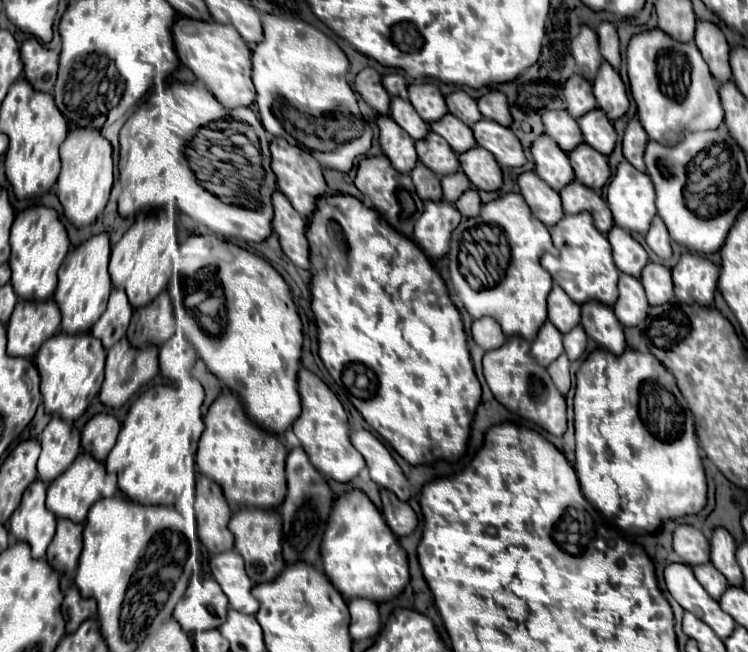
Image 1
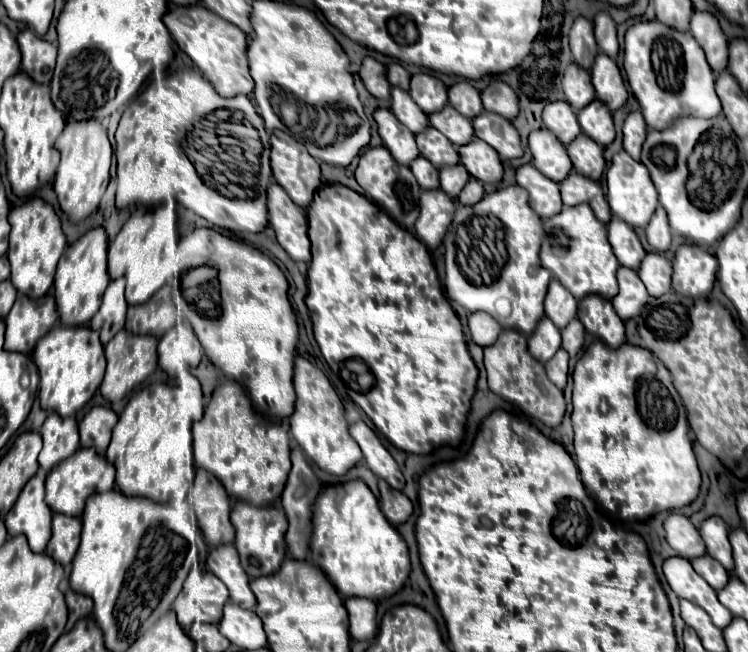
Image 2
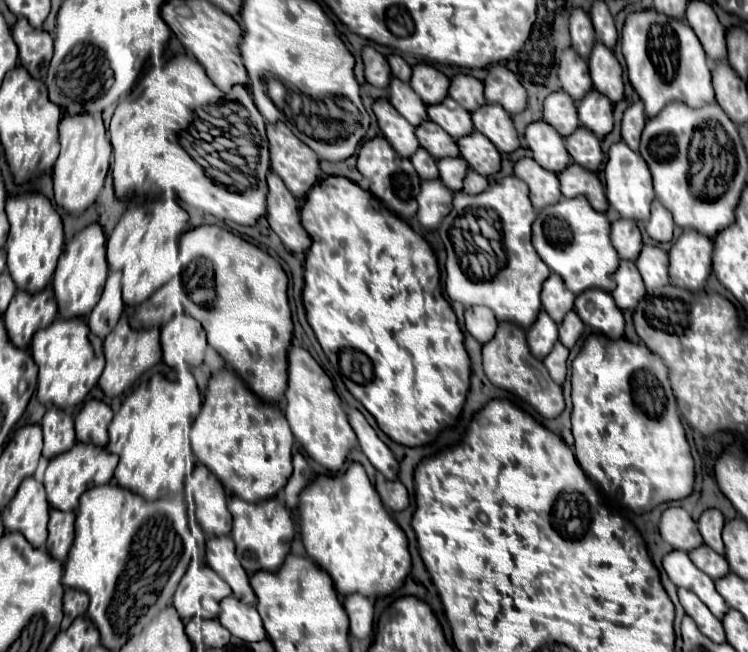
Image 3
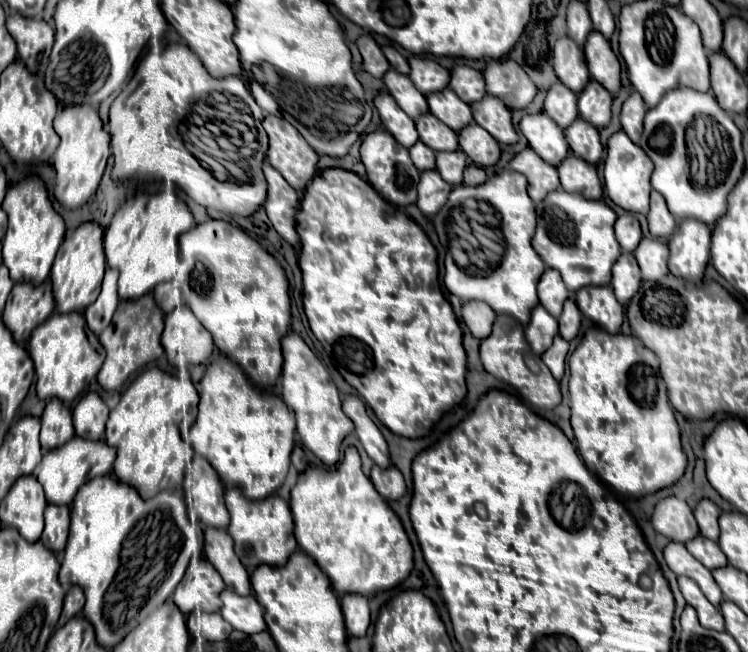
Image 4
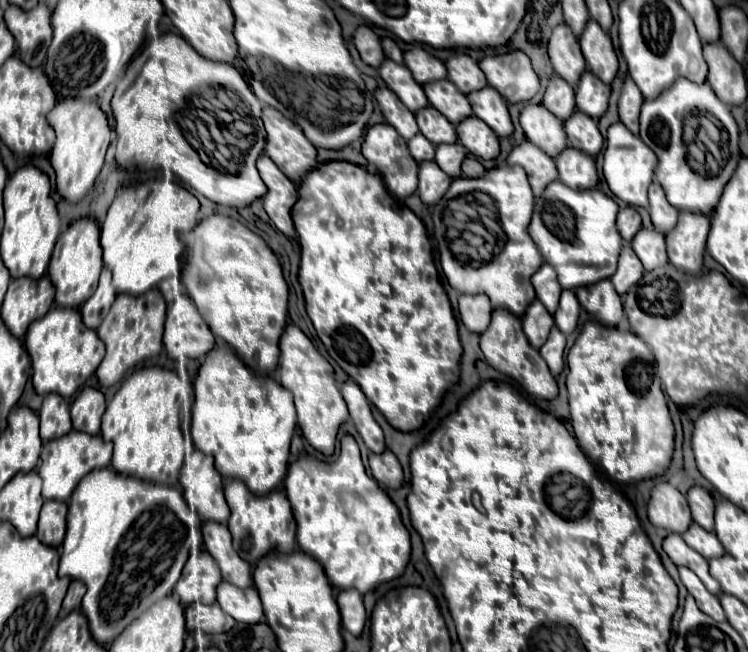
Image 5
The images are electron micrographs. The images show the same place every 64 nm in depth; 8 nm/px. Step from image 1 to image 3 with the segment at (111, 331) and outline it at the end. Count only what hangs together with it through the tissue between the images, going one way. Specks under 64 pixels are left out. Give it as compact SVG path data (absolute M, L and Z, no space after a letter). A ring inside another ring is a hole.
M110 272L102 290L102 298L92 308L86 322L92 328L92 332L96 332L96 336L104 338L112 330L112 324L116 324L116 320L120 318L122 310L124 302L120 296L120 272Z

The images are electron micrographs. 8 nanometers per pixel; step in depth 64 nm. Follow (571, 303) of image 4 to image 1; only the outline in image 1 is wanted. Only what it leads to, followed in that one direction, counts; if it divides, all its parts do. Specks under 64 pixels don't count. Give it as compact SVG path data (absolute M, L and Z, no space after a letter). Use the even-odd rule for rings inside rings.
M578 324L570 332L566 332L562 338L564 338L566 356L570 358L570 362L578 360L586 350L586 332L584 332L584 328Z

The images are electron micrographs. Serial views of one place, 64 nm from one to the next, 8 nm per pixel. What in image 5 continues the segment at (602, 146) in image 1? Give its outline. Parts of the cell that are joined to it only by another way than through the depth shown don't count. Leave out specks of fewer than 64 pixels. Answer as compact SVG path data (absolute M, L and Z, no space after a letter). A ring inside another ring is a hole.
M590 70L582 72L576 84L576 108L592 118L600 118L608 106L610 88Z

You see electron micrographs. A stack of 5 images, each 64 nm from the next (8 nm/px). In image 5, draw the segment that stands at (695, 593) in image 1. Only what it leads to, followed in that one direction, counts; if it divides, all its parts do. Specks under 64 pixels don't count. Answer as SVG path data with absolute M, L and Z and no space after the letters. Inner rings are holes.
M670 532L670 534L664 538L664 552L672 558L672 562L674 562L676 566L684 564L684 566L692 568L692 570L700 576L700 580L706 584L706 588L708 588L712 594L720 596L720 590L722 590L722 588L720 588L718 580L710 574L710 568L708 568L706 558L704 558L700 552L696 552L694 548L690 548L680 534Z

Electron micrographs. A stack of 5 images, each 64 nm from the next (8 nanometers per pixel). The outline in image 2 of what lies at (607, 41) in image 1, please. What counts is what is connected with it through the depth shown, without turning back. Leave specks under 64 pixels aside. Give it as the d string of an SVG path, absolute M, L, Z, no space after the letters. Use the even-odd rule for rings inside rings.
M600 10L594 18L594 36L598 42L598 48L606 52L610 58L616 58L618 54L618 38L616 38L616 24L610 18L606 10Z

